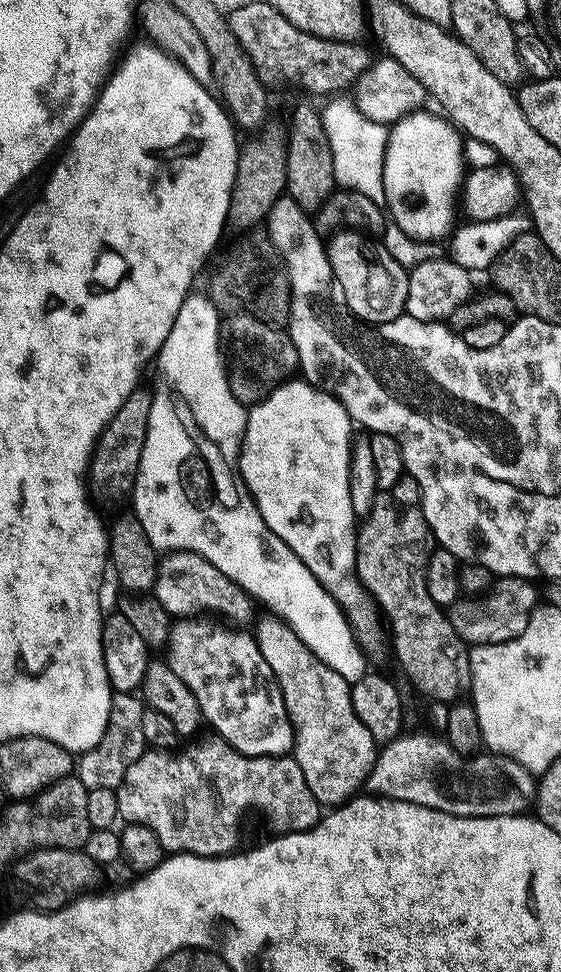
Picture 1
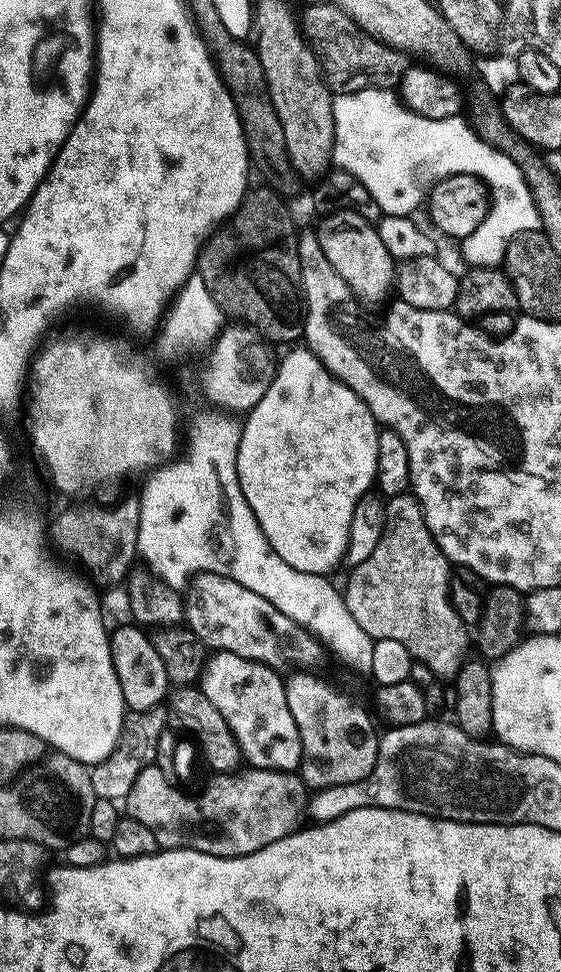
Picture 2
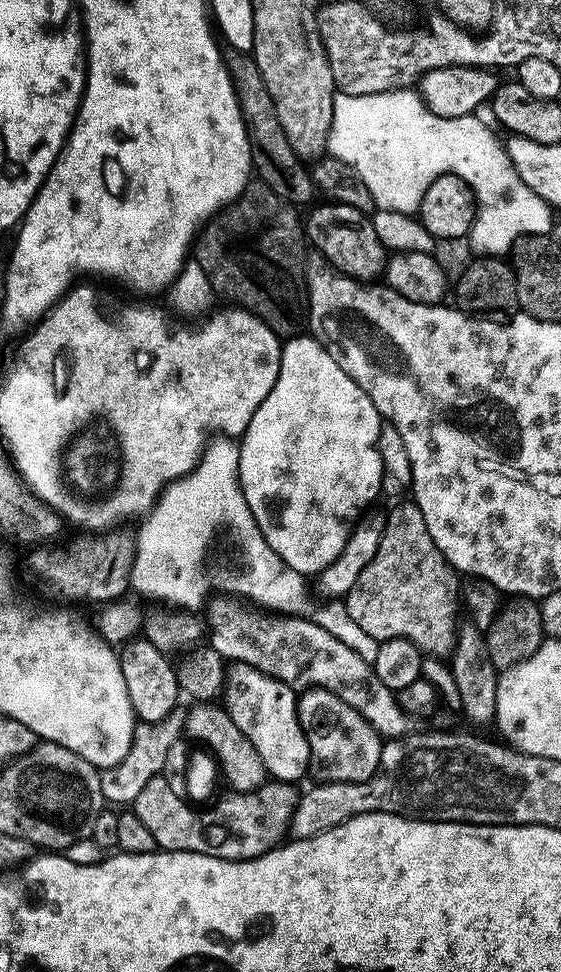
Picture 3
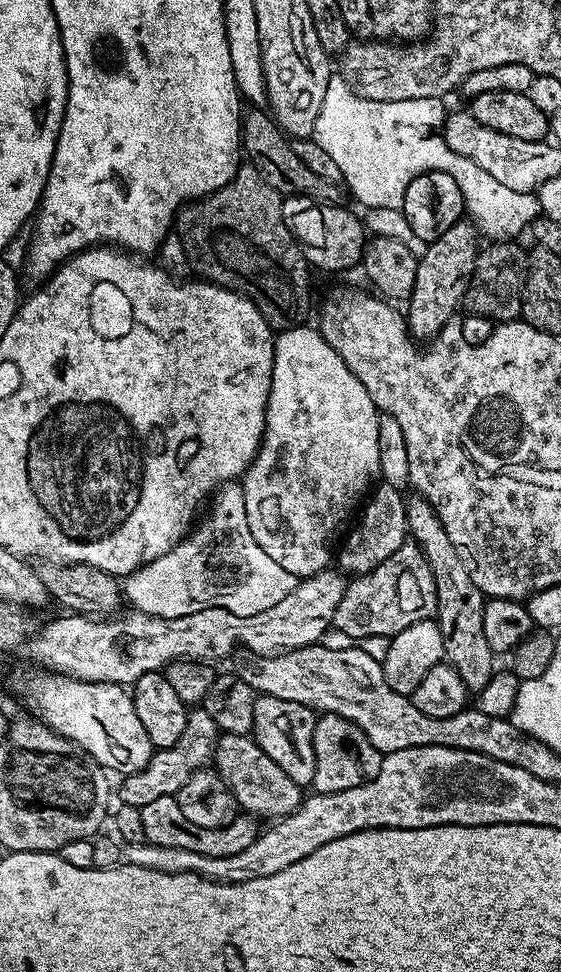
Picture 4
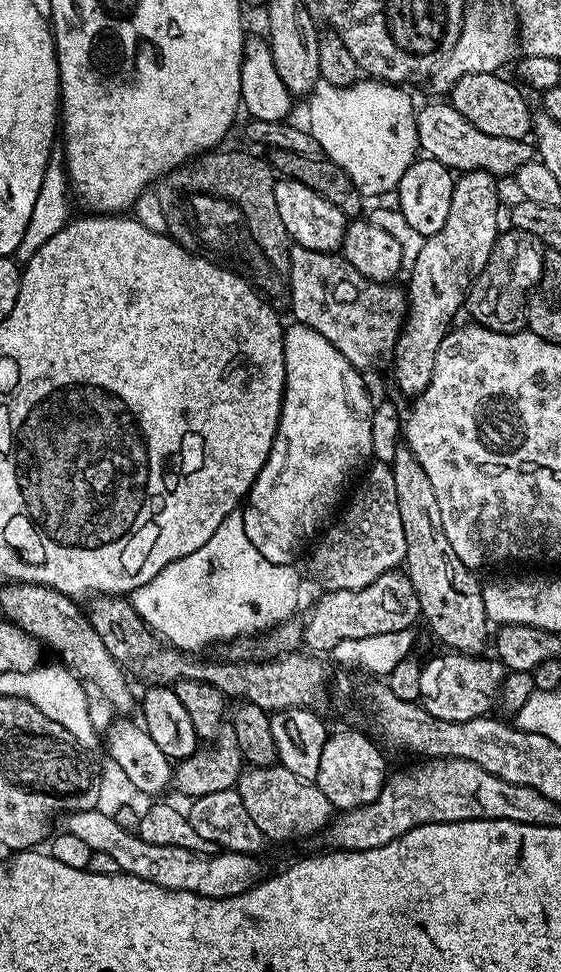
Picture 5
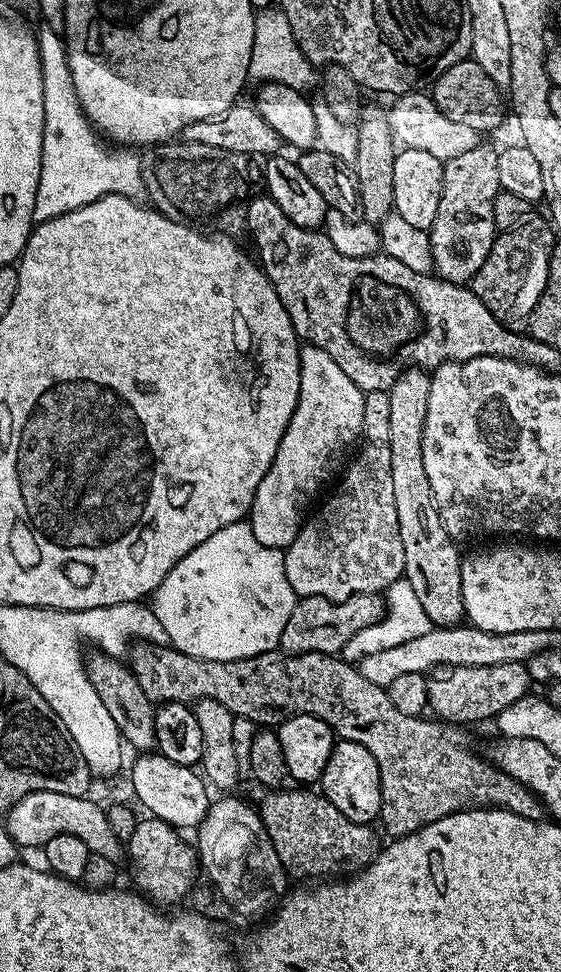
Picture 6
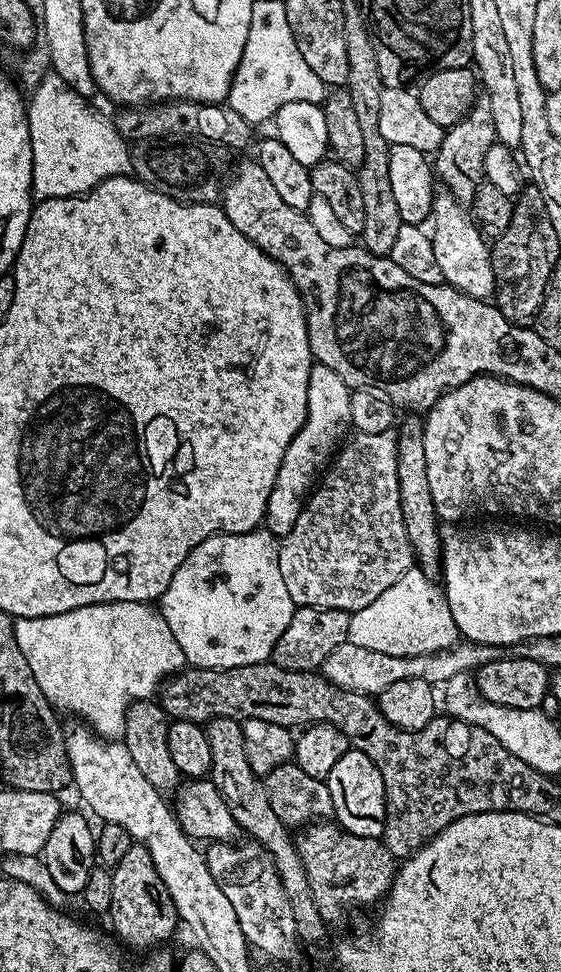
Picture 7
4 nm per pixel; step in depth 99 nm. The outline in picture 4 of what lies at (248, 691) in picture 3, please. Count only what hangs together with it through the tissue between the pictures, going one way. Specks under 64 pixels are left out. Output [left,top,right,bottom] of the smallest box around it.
[251,695,317,786]

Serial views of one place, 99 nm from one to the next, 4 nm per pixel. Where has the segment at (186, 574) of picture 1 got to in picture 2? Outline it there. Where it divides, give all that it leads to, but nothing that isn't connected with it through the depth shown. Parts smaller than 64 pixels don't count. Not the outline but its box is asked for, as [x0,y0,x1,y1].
[182,572,322,670]

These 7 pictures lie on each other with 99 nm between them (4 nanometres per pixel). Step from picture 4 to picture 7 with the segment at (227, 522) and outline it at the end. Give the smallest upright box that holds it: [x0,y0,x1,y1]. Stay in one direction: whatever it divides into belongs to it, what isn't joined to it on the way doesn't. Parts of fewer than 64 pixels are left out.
[158,530,294,668]

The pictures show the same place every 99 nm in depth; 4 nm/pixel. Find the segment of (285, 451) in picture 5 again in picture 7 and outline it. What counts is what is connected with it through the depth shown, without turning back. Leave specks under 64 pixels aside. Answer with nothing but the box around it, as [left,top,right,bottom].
[263,363,352,538]

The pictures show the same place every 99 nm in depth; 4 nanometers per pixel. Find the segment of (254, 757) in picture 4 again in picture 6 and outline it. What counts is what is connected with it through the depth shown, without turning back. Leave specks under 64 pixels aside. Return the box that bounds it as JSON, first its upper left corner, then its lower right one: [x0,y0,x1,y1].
[258,786,382,882]

